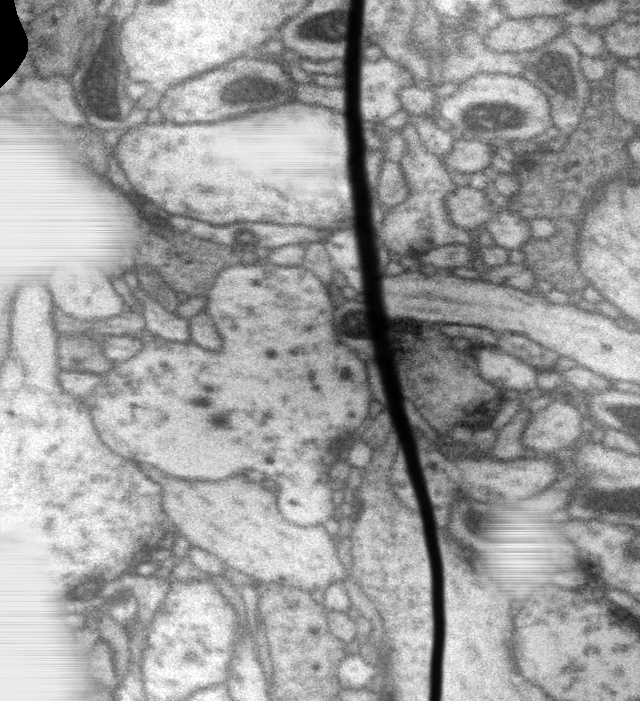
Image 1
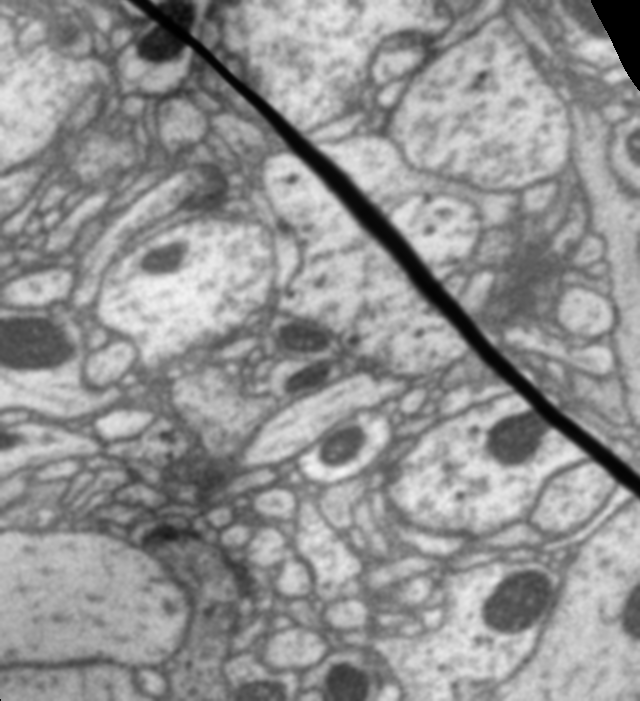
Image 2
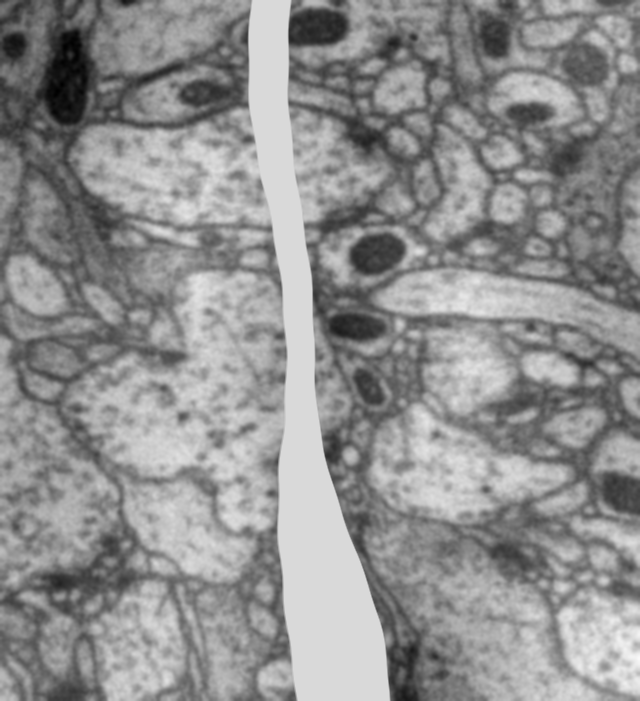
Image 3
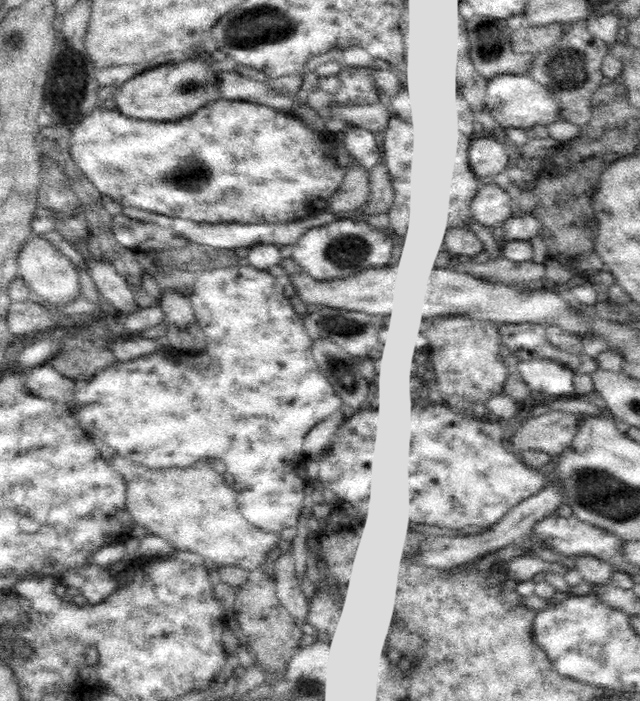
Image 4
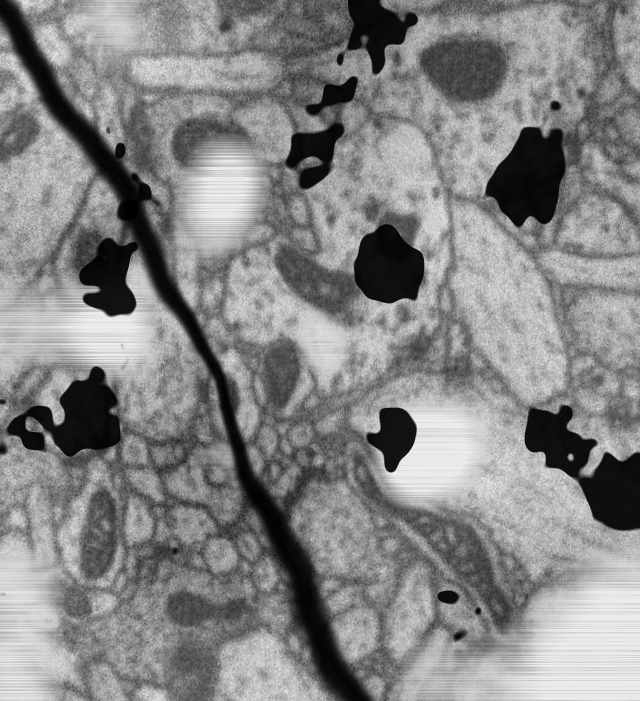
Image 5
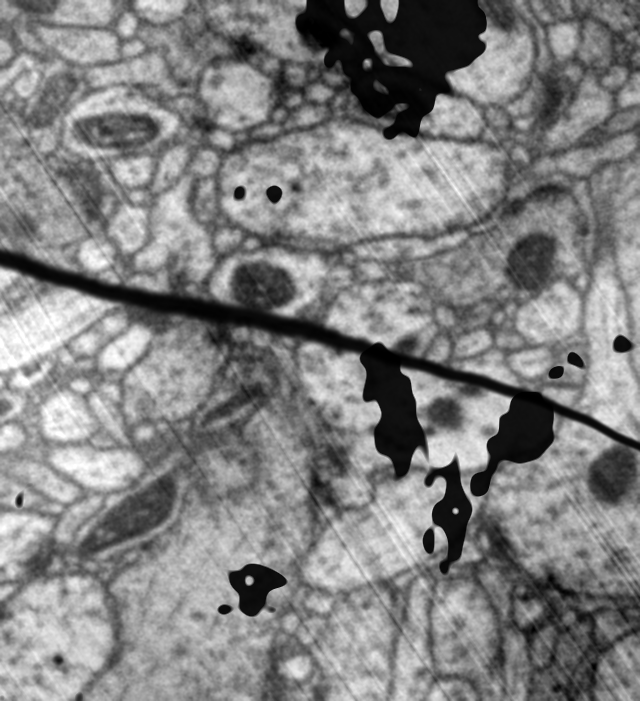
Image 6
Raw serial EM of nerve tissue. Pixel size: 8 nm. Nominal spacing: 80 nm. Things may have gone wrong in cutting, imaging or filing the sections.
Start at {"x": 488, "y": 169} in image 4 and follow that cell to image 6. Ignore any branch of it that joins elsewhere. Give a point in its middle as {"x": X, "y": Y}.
{"x": 133, "y": 172}

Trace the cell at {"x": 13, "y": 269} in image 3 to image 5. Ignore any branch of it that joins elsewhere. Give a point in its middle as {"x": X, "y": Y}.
{"x": 265, "y": 121}

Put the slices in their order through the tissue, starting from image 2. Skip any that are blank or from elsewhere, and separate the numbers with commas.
2, 4, 3, 1, 6, 5

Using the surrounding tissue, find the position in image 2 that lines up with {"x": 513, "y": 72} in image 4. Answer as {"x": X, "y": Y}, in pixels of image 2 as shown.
{"x": 303, "y": 674}

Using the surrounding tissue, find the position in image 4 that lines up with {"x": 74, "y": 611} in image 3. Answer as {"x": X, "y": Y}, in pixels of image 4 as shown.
{"x": 78, "y": 608}

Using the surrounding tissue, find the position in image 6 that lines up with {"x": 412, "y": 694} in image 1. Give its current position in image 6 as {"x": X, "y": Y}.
{"x": 245, "y": 689}

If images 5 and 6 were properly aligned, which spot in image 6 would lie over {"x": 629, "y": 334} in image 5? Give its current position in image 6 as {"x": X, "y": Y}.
{"x": 356, "y": 660}

